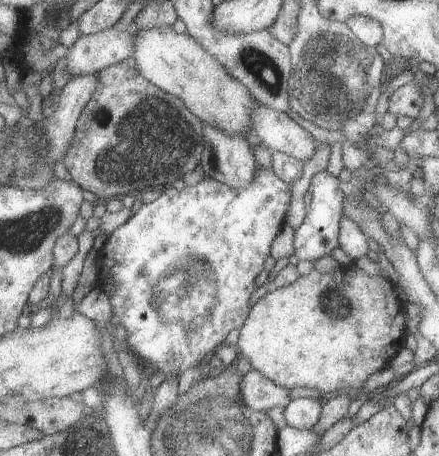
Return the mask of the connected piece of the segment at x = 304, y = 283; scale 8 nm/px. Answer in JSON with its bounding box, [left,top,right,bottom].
[230,264,406,395]

